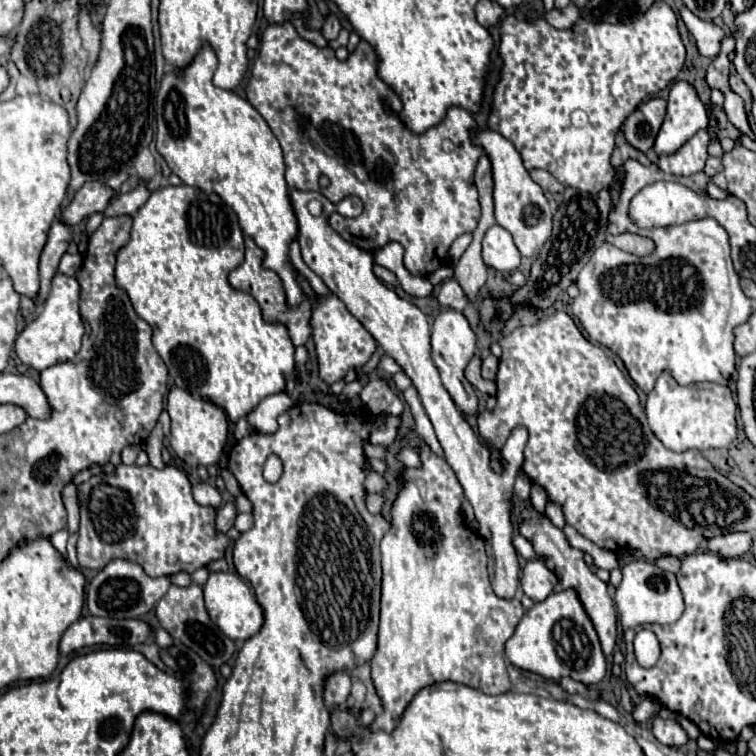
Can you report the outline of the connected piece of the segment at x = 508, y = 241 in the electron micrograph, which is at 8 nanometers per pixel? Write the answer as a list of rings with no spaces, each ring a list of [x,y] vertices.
[[[499,224],[491,226],[483,238],[483,260],[487,266],[499,272],[513,272],[521,262],[511,234]]]

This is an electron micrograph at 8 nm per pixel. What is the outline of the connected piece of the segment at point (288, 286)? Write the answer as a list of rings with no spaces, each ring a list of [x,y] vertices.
[[[205,44],[183,72],[171,72],[163,78],[157,94],[157,152],[165,158],[173,174],[177,174],[185,184],[197,186],[207,194],[221,196],[221,200],[235,210],[243,234],[251,236],[255,244],[265,250],[263,264],[277,272],[277,276],[283,280],[287,306],[297,308],[311,296],[307,296],[301,284],[297,282],[295,266],[289,258],[289,246],[293,240],[297,240],[297,218],[285,182],[285,164],[279,142],[273,136],[271,128],[267,128],[267,122],[259,116],[259,112],[255,112],[255,108],[245,98],[237,96],[235,92],[213,86],[211,78],[215,68],[217,56]]]

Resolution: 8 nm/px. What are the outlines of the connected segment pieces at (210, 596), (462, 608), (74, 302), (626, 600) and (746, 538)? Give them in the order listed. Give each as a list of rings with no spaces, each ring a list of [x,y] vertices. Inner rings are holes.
[[[233,572],[209,574],[209,580],[203,586],[203,594],[205,594],[205,608],[209,612],[209,618],[219,626],[219,630],[227,638],[231,638],[235,642],[243,642],[243,640],[251,638],[253,634],[257,634],[259,628],[263,626],[263,610],[257,604],[251,588],[243,582],[243,578],[239,574],[233,574]]]
[[[409,432],[403,442],[419,448],[421,468],[405,466],[401,470],[401,490],[391,506],[391,528],[381,540],[381,624],[377,656],[371,660],[375,690],[383,700],[383,708],[387,708],[395,720],[403,714],[403,708],[407,708],[415,692],[427,684],[451,680],[487,694],[507,692],[511,684],[503,662],[503,646],[513,636],[525,612],[519,600],[499,598],[493,592],[487,576],[485,542],[461,516],[465,496],[449,464],[431,452],[417,432]]]
[[[57,272],[53,276],[51,292],[49,292],[47,300],[43,302],[41,312],[19,334],[19,338],[15,342],[15,352],[25,366],[41,372],[49,366],[73,360],[81,348],[83,334],[85,334],[85,328],[83,328],[81,314],[79,314],[79,282],[71,276]]]
[[[631,560],[623,566],[623,580],[615,590],[613,602],[623,628],[635,628],[639,624],[671,624],[683,614],[683,596],[675,574],[663,572],[647,560]]]
[[[735,532],[709,540],[709,550],[723,558],[741,558],[751,550],[753,536],[749,532]]]

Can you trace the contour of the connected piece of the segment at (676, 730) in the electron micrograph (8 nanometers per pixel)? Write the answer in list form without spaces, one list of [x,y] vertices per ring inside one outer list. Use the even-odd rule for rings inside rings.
[[[659,716],[653,718],[653,734],[665,746],[685,746],[687,734],[675,720],[663,720]]]

